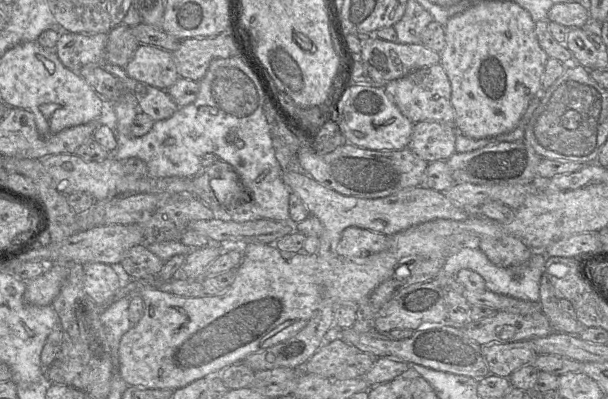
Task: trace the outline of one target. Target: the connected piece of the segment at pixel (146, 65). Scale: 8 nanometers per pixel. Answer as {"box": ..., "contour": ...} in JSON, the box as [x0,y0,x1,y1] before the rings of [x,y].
{"box":[125,44,180,90],"contour":[[[140,44],[125,66],[130,78],[167,90],[180,78],[173,53],[153,45]]]}

